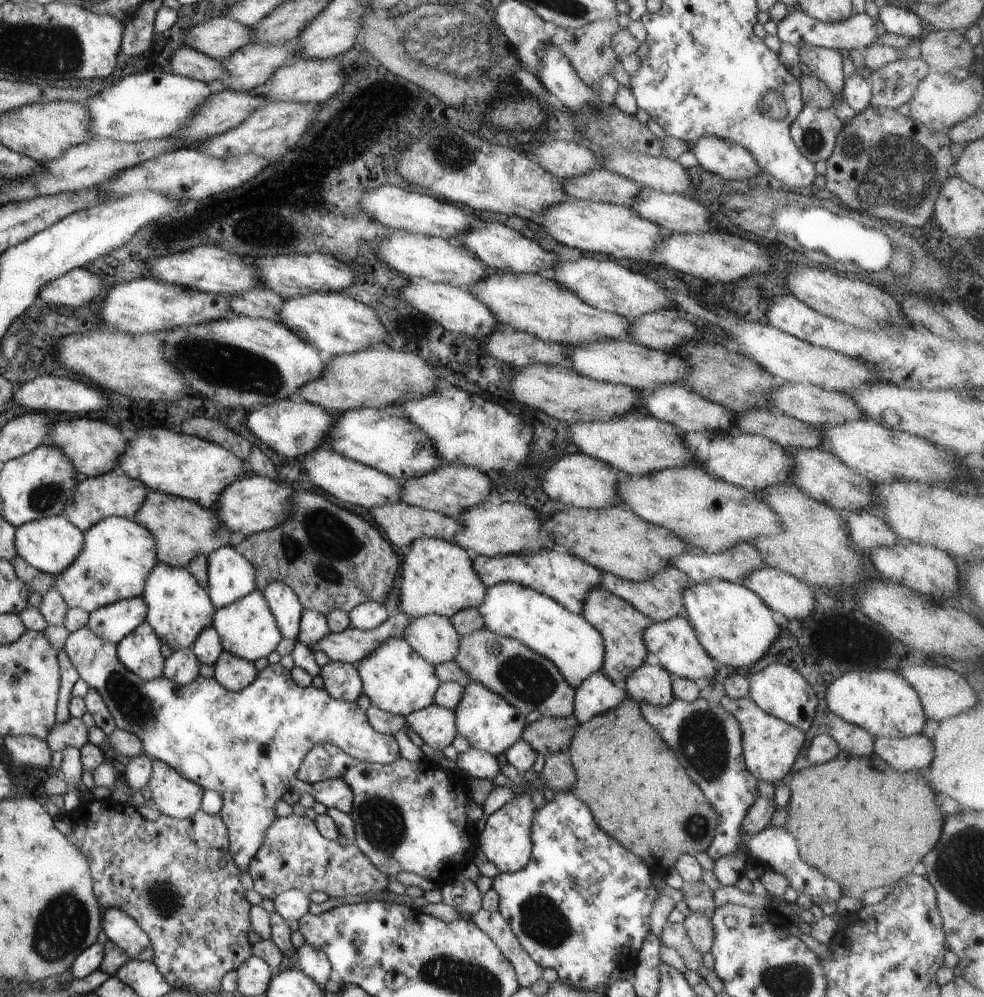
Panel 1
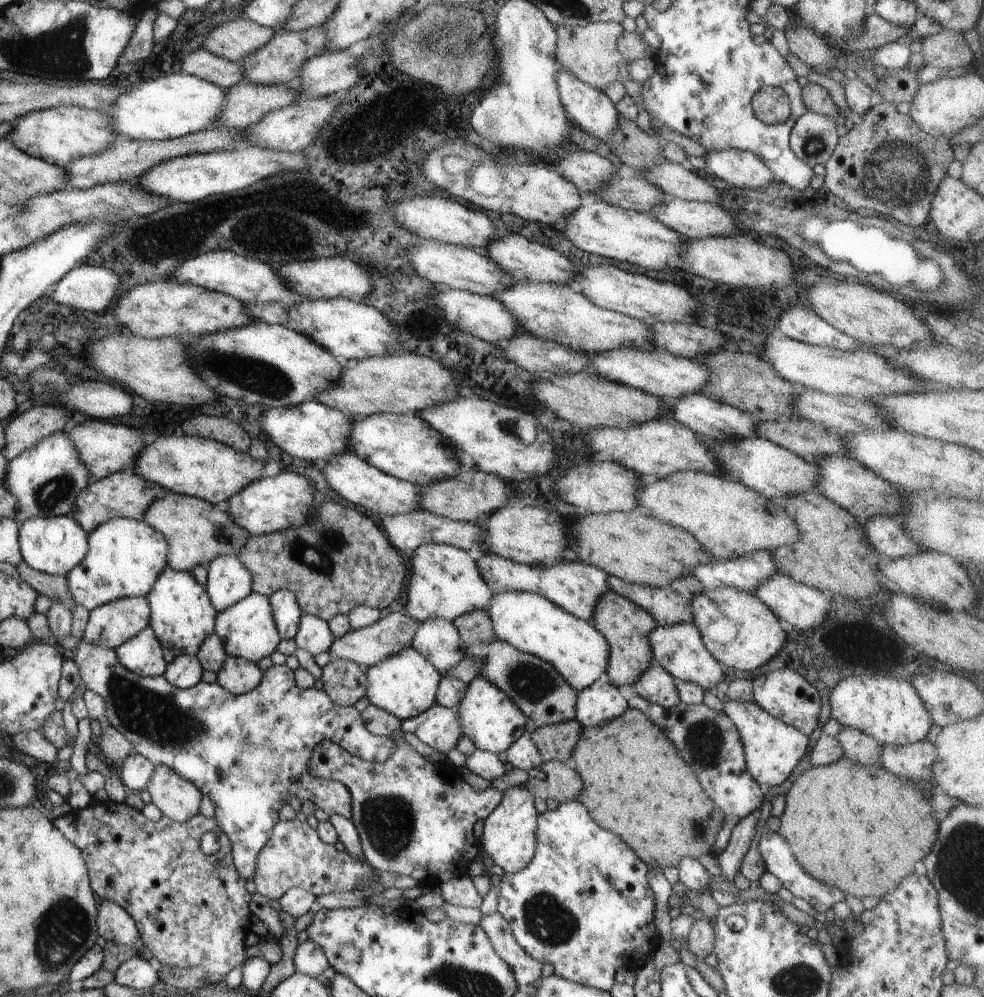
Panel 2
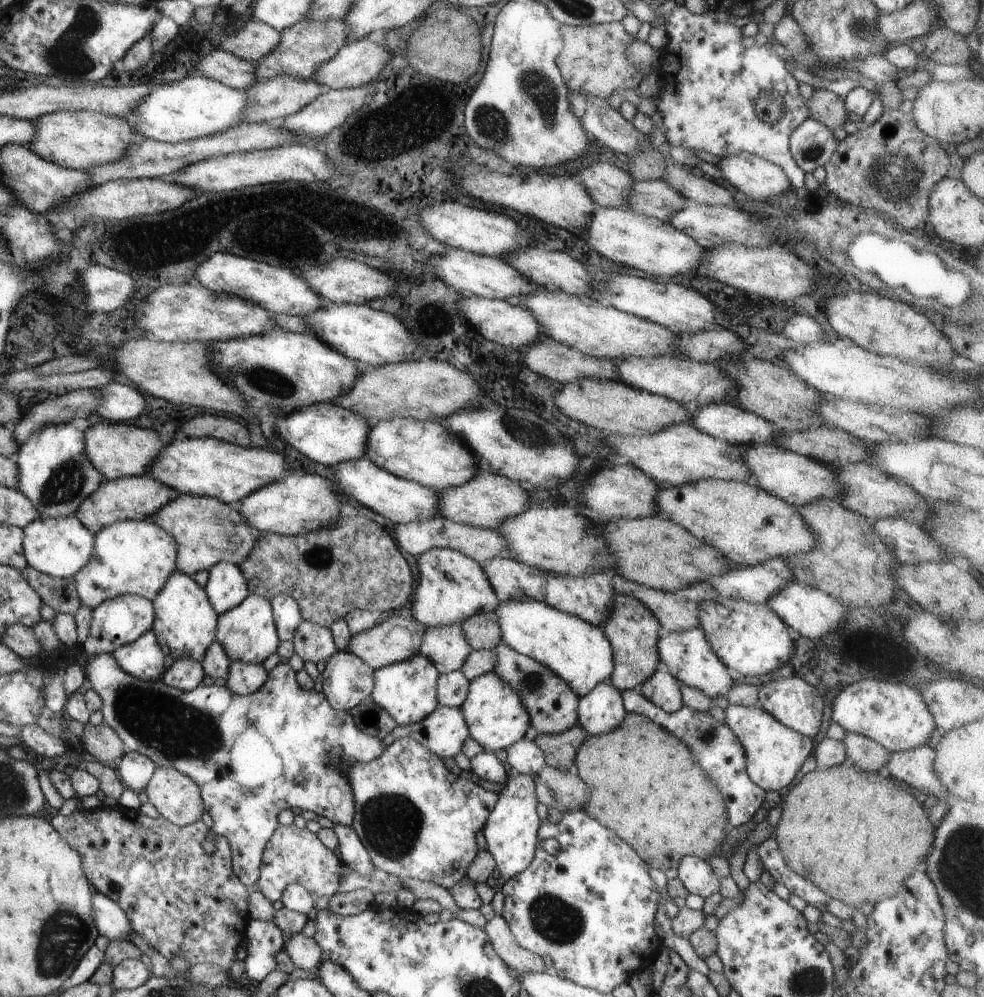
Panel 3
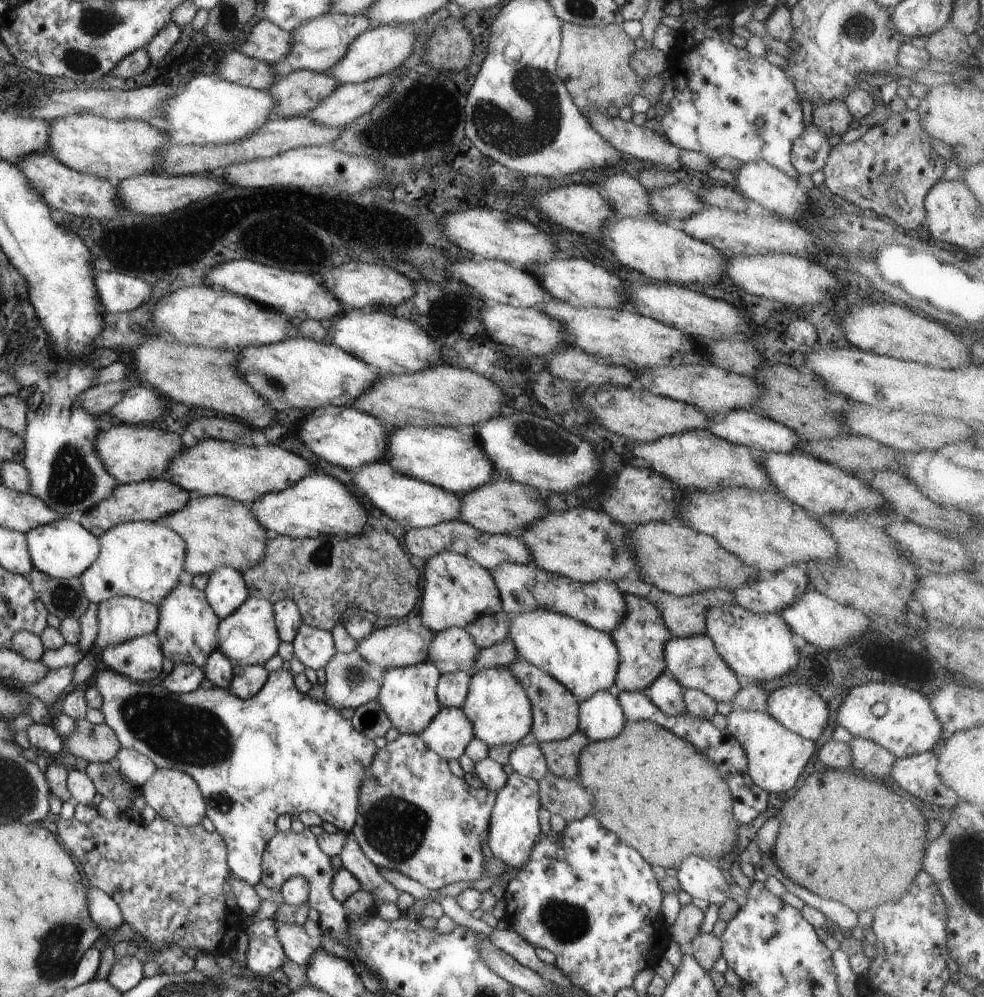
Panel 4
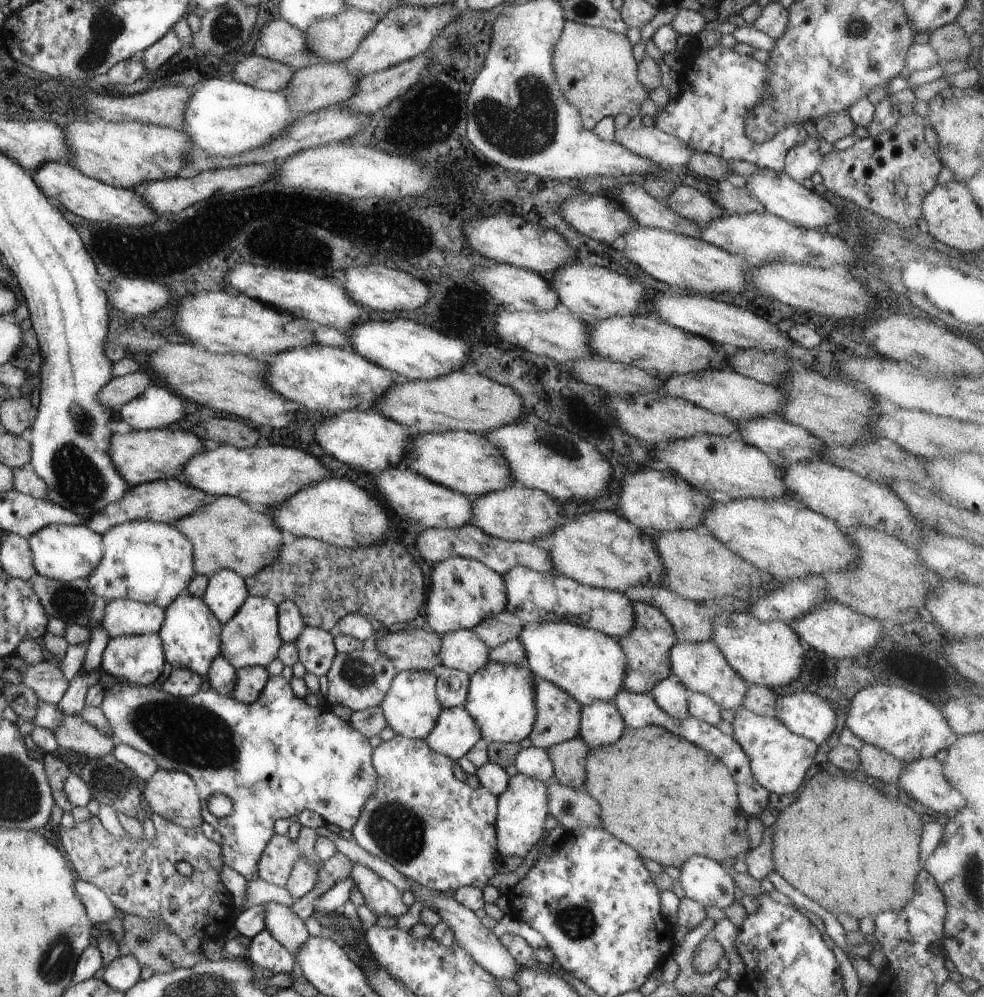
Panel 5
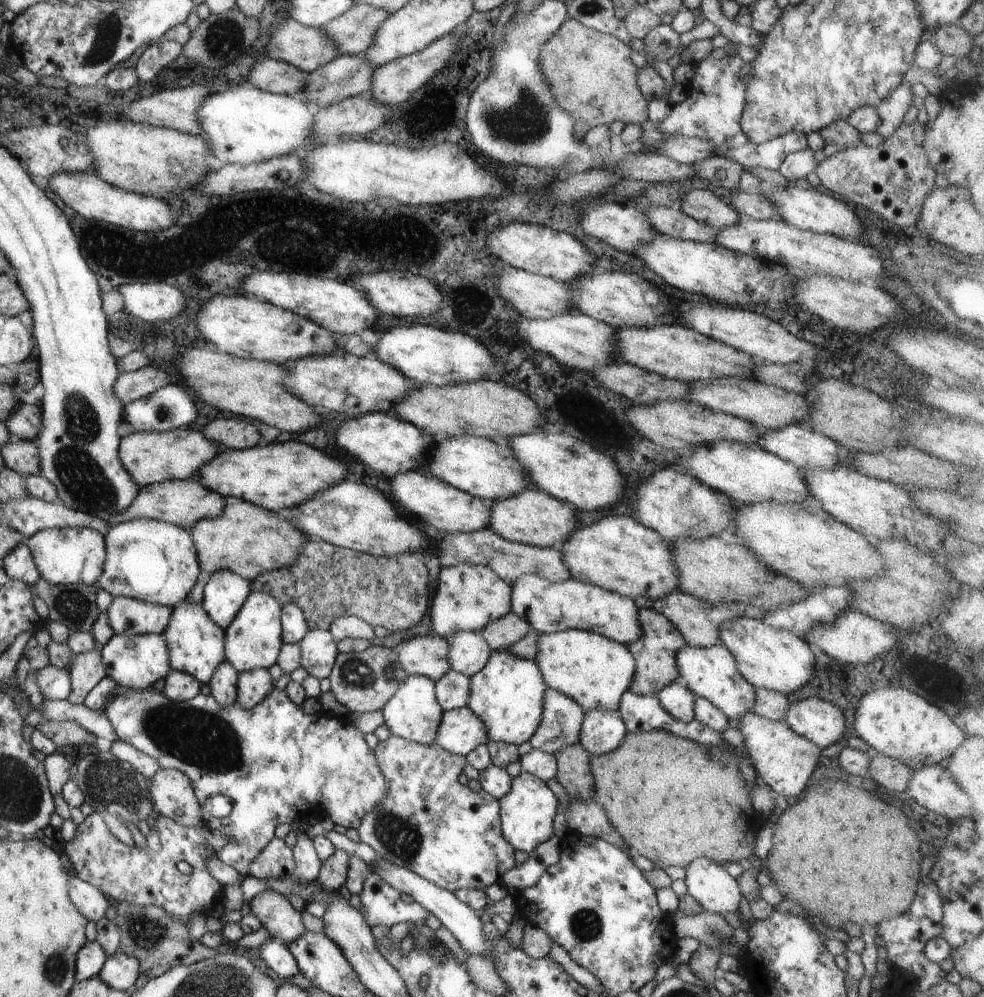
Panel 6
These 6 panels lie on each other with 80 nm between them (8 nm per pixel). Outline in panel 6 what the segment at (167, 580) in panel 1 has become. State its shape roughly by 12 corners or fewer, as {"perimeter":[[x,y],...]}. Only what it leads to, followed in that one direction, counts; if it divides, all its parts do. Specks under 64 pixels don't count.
{"perimeter":[[177,604],[162,635],[171,668],[208,684],[225,632],[201,604]]}

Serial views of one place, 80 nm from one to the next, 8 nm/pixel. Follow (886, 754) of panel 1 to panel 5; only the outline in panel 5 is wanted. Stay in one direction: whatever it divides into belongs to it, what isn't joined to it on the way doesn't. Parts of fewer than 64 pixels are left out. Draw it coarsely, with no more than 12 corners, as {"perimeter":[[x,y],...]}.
{"perimeter":[[940,757],[905,764],[899,786],[952,818],[967,800],[945,777]]}

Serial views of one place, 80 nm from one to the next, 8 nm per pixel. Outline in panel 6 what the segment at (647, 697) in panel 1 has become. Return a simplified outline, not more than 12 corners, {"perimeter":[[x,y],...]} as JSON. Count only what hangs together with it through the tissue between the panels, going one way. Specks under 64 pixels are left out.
{"perimeter":[[674,681],[657,697],[668,714],[685,723],[696,719],[697,696]]}

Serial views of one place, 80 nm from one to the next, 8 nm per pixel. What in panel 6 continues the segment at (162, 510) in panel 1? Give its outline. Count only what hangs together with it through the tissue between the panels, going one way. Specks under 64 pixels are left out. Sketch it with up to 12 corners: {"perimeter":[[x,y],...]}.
{"perimeter":[[236,497],[188,528],[204,577],[298,562],[287,513]]}

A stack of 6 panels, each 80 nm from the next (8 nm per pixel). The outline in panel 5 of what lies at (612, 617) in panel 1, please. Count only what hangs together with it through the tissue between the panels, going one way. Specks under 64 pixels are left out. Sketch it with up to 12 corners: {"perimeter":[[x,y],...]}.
{"perimeter":[[635,602],[635,627],[618,639],[623,688],[648,694],[672,673],[679,640],[658,608]]}

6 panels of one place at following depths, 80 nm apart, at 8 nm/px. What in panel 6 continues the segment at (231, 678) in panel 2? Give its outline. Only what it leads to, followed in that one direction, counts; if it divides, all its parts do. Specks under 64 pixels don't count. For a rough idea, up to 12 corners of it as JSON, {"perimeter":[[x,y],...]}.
{"perimeter":[[267,669],[239,673],[237,703],[254,708],[275,682]]}

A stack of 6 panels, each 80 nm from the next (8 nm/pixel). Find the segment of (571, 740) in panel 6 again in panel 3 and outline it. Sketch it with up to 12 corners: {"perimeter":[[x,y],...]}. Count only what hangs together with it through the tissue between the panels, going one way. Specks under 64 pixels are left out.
{"perimeter":[[504,642],[493,671],[518,693],[540,735],[578,724],[579,696]]}

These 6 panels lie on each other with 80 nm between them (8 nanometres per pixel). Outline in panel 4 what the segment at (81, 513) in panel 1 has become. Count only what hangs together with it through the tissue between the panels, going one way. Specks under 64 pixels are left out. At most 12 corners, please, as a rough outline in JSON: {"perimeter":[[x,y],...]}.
{"perimeter":[[166,479],[119,484],[76,517],[100,538],[128,521],[156,523],[191,494]]}

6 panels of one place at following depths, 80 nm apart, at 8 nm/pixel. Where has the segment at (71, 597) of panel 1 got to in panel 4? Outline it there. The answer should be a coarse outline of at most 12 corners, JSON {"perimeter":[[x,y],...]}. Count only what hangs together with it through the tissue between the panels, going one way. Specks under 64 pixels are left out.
{"perimeter":[[128,521],[101,535],[79,576],[91,603],[159,607],[185,570],[185,540]]}

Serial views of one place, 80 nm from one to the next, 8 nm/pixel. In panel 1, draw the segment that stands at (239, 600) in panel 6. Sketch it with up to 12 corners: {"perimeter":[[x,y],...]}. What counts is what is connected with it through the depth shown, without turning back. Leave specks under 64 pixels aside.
{"perimeter":[[234,546],[207,557],[218,609],[256,591],[254,566]]}

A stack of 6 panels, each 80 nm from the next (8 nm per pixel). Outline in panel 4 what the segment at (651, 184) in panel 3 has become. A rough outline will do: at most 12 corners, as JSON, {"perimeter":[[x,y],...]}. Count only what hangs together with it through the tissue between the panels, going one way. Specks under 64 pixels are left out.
{"perimeter":[[676,183],[648,191],[655,215],[679,222],[698,214],[699,193]]}

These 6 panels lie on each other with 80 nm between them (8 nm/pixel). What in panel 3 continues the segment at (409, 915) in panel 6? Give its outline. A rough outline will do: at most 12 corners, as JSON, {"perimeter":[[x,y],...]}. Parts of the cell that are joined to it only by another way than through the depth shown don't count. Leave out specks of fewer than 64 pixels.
{"perimeter":[[334,825],[338,854],[363,877],[378,872],[354,829]]}

